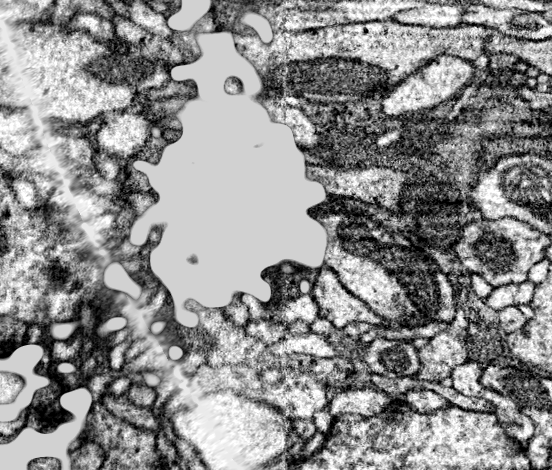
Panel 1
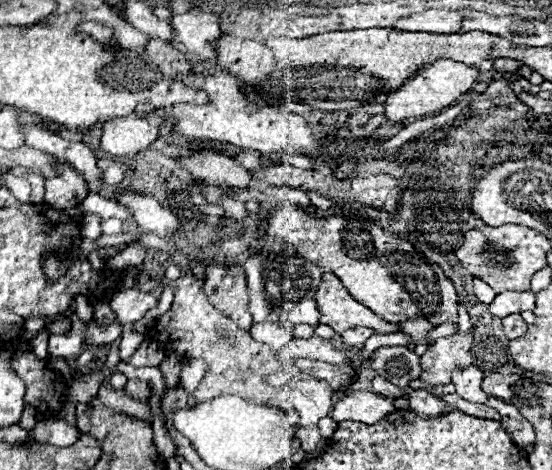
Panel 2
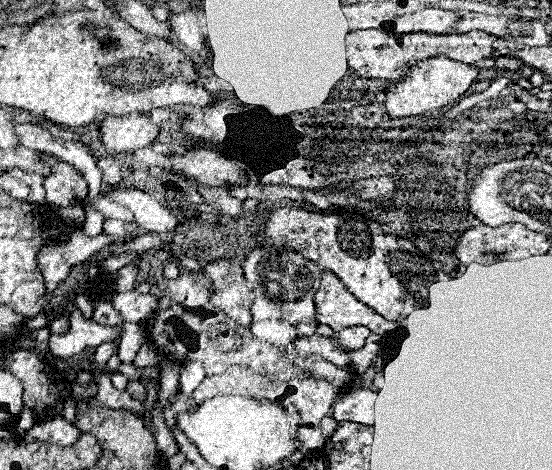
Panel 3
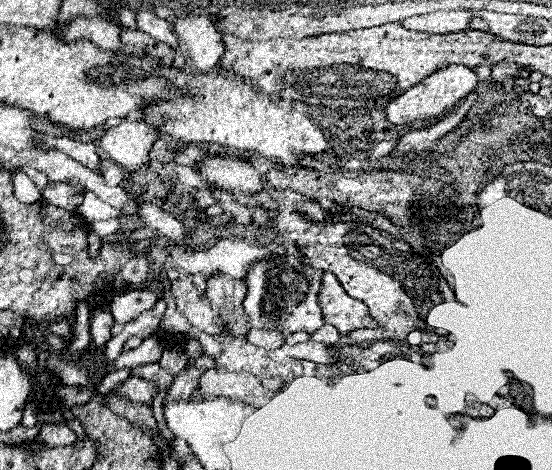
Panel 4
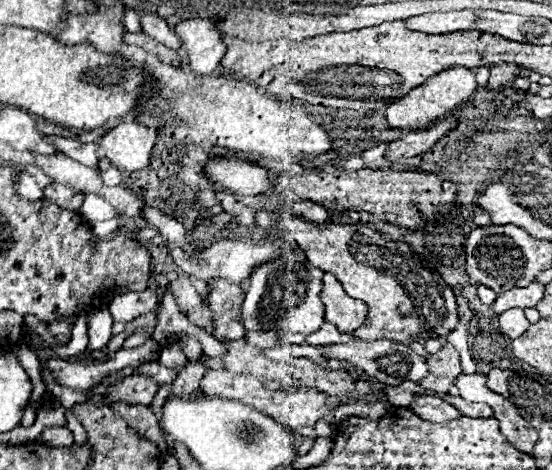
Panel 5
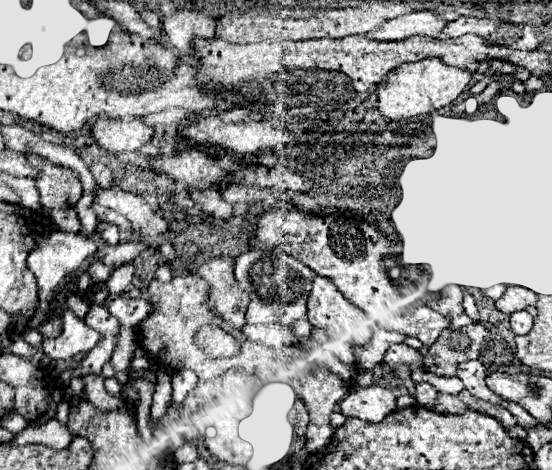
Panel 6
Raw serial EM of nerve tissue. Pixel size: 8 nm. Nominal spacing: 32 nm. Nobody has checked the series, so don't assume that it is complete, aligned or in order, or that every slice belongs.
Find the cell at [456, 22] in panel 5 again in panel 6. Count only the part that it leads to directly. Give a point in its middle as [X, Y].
[425, 24]

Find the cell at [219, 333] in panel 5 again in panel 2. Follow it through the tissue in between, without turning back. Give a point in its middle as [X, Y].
[227, 286]

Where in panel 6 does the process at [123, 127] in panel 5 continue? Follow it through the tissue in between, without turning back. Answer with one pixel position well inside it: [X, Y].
[115, 136]

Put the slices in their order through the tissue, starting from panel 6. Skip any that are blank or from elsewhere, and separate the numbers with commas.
6, 3, 2, 1, 4, 5

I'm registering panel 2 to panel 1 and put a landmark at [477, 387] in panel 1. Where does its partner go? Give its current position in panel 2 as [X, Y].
[480, 393]

